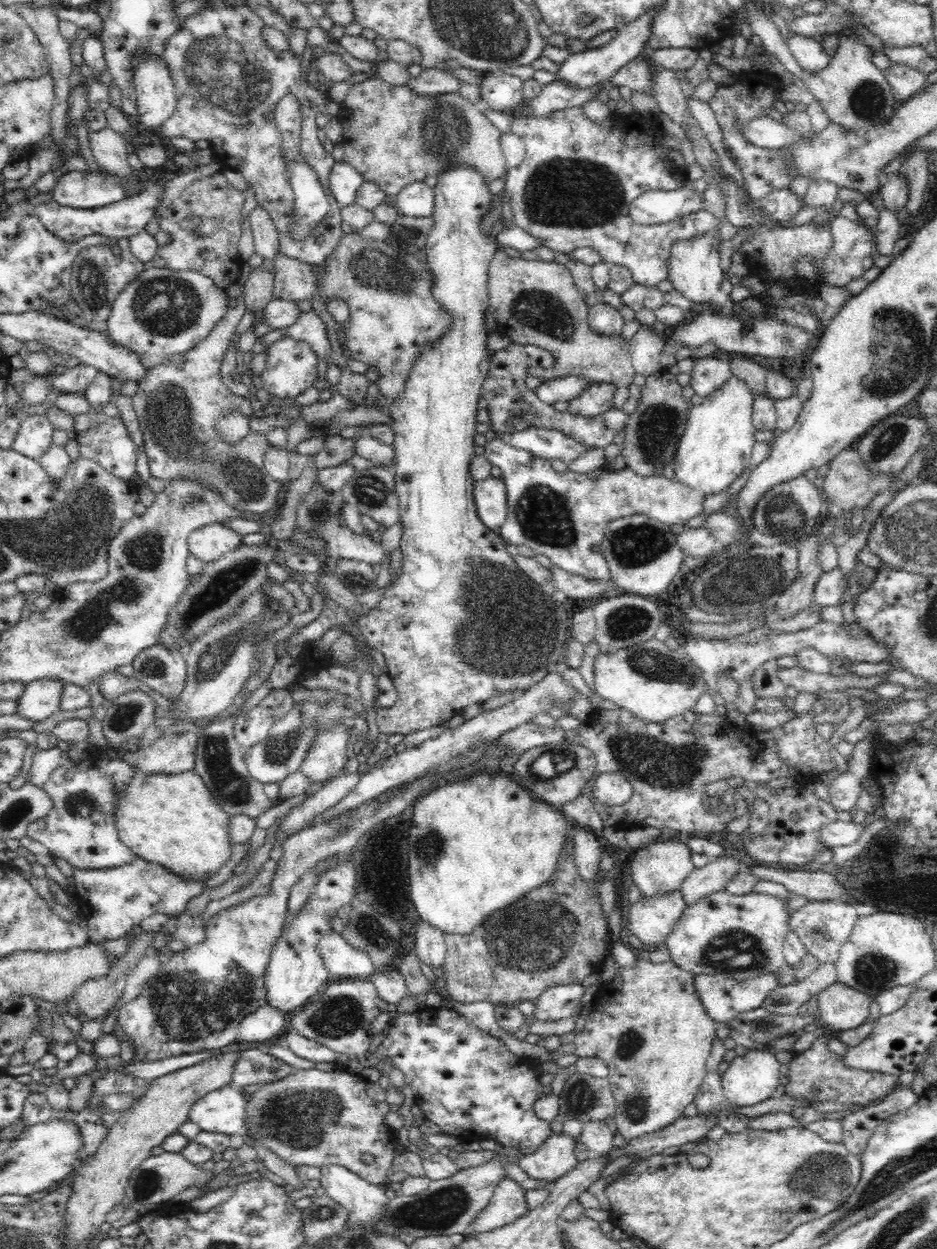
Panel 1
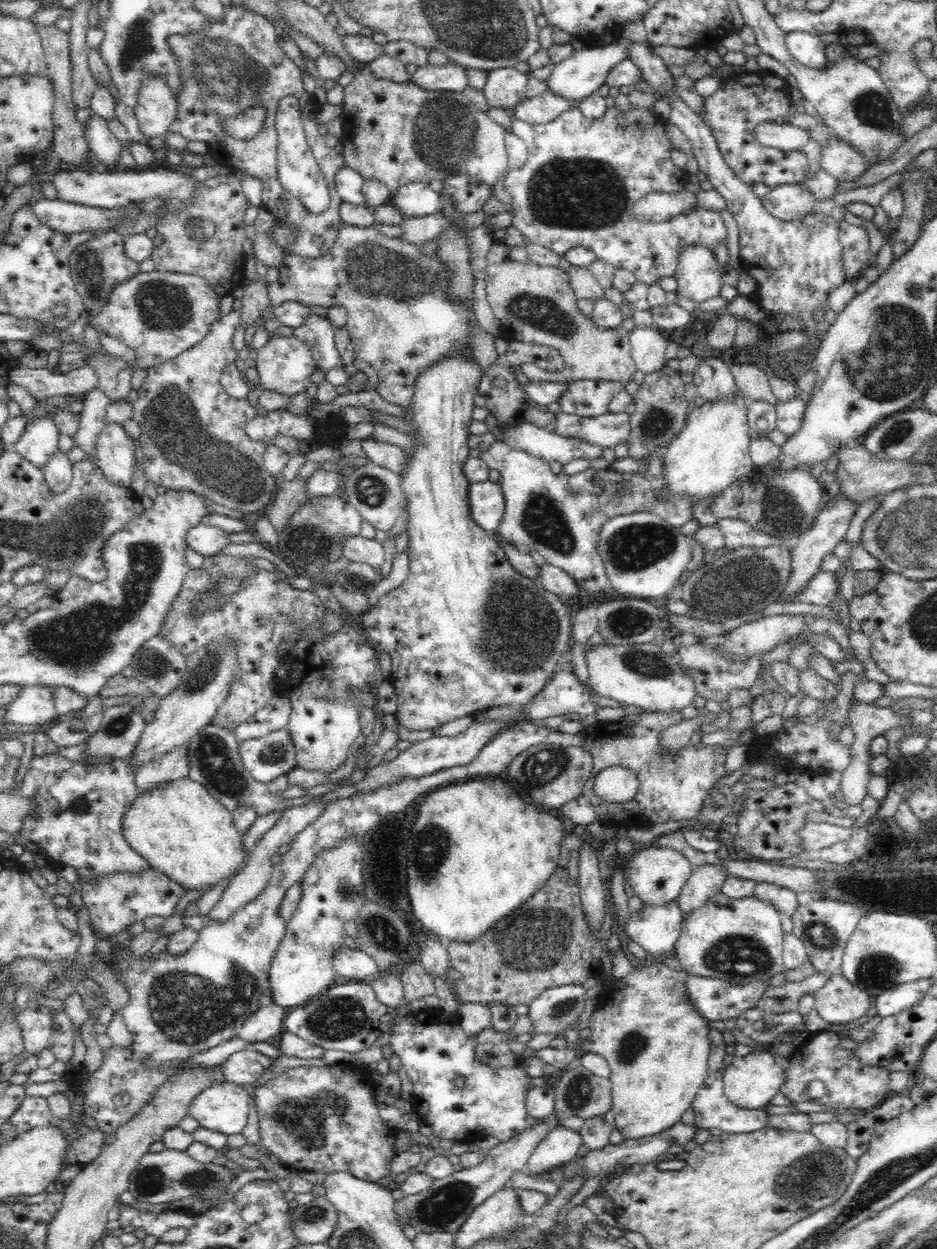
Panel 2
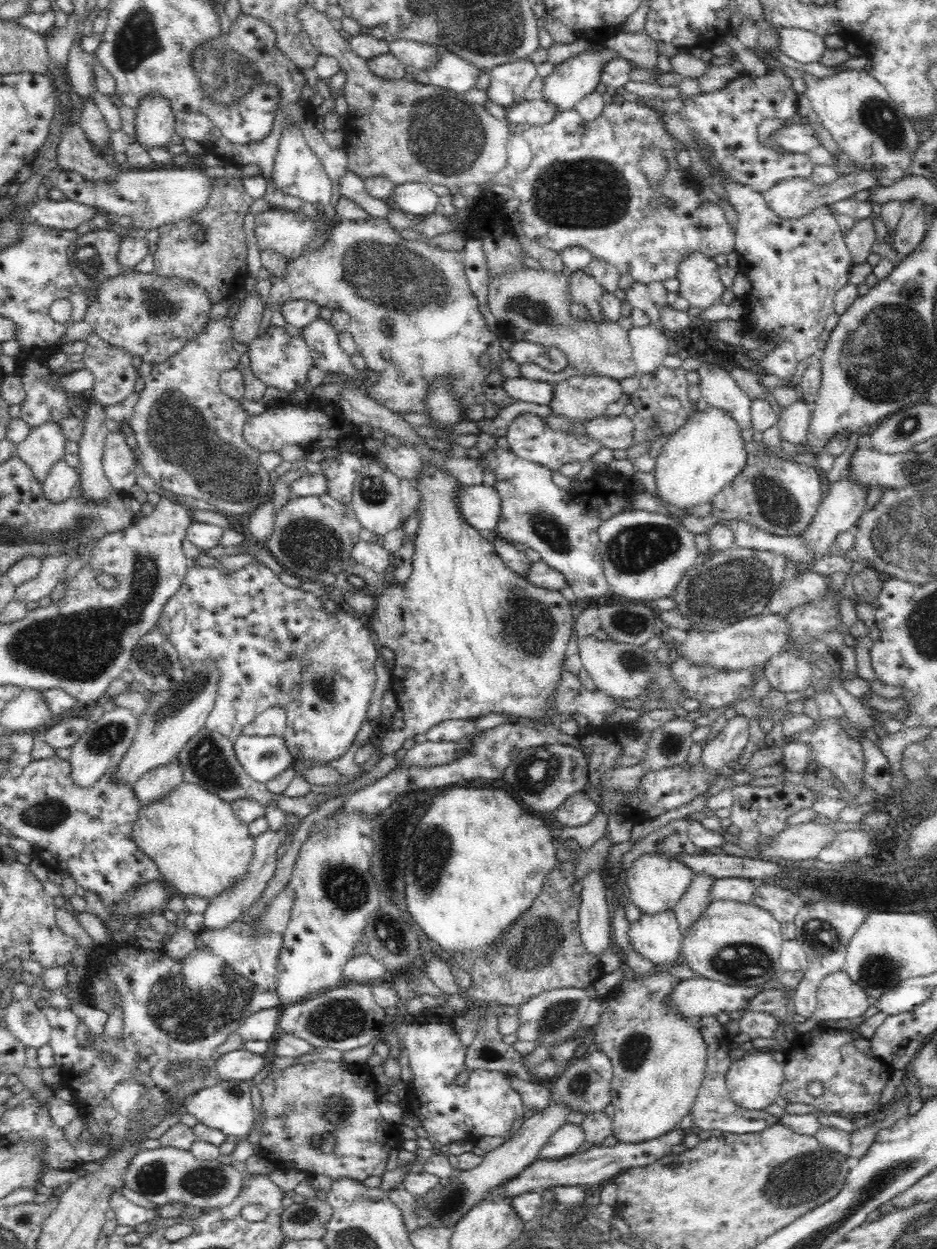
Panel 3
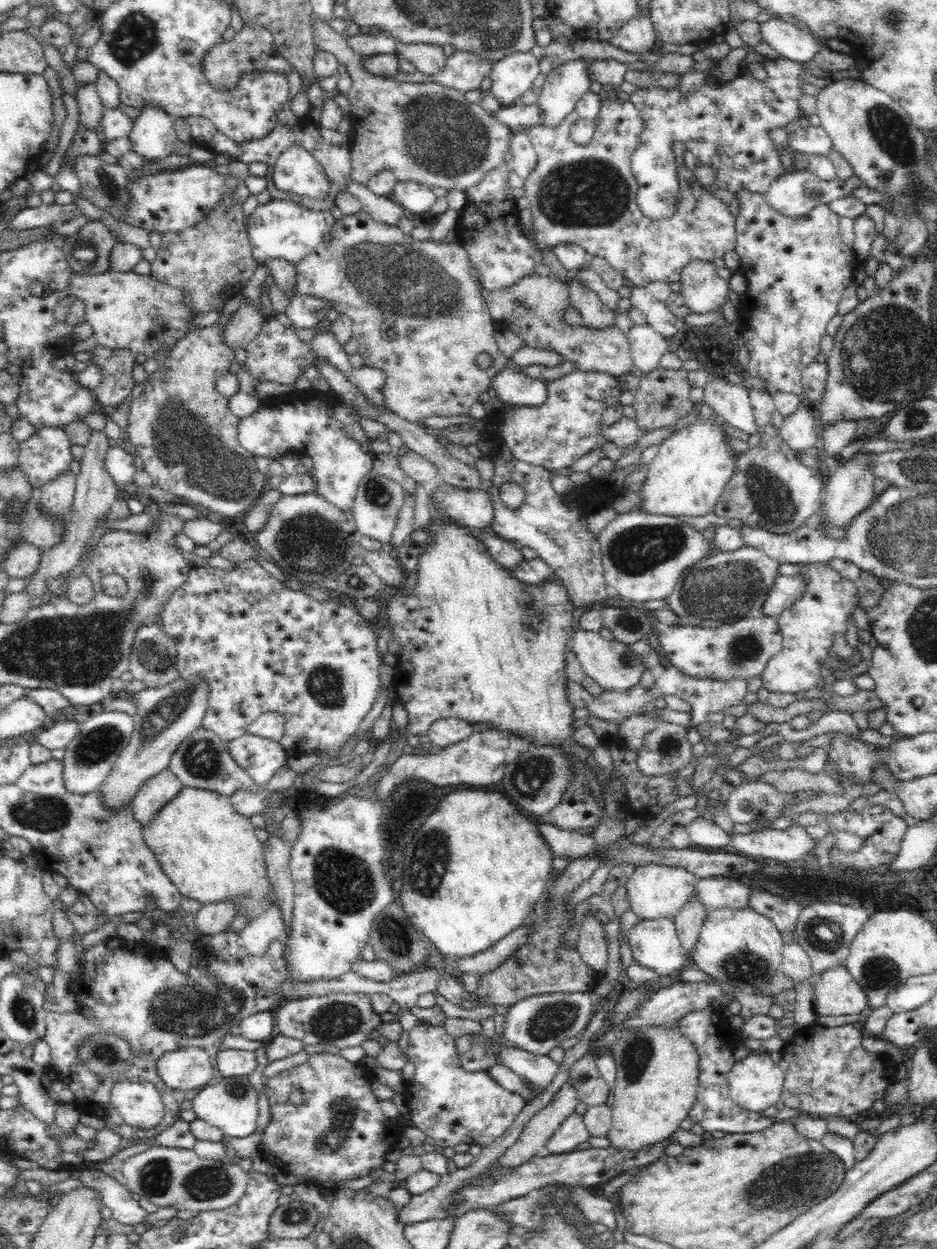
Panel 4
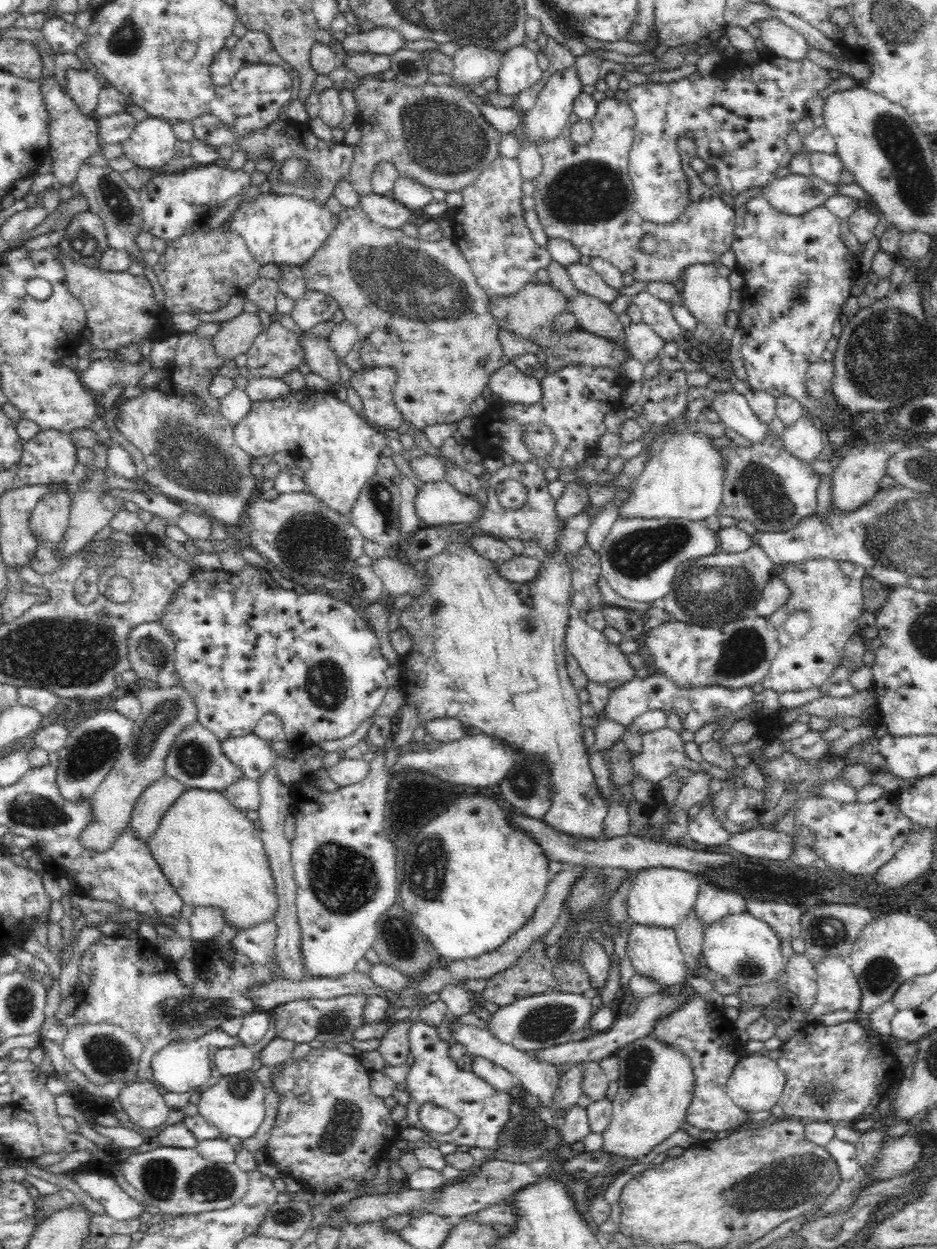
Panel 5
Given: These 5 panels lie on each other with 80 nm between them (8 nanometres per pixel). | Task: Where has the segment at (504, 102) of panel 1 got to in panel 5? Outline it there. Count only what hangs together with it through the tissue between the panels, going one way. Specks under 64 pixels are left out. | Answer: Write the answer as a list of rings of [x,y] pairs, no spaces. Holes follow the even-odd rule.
[[[519,45],[508,51],[498,70],[498,91],[502,95],[517,97],[539,82],[544,75],[537,62],[537,54]]]

